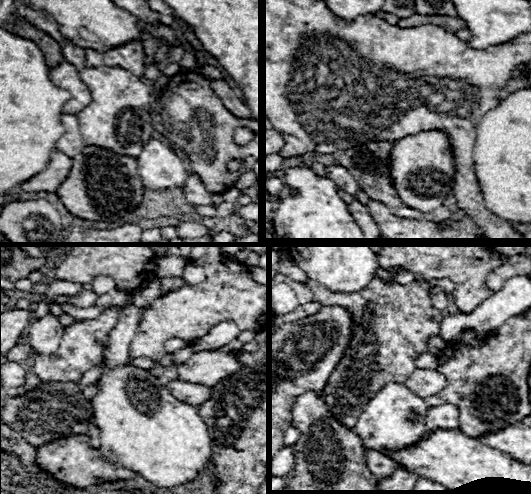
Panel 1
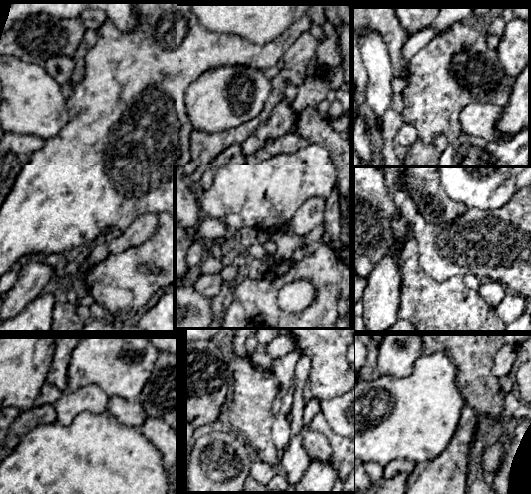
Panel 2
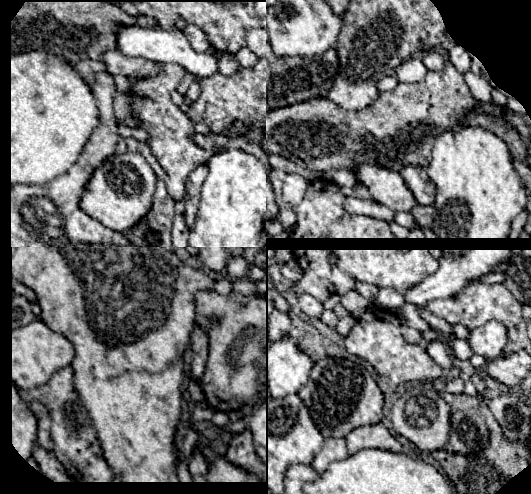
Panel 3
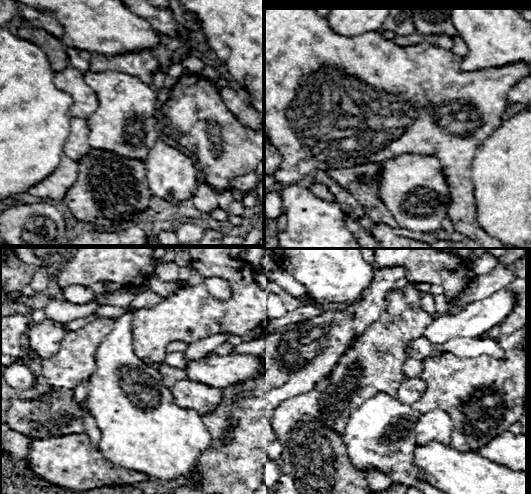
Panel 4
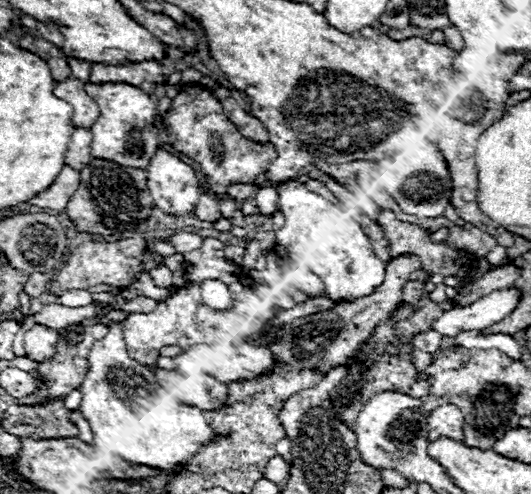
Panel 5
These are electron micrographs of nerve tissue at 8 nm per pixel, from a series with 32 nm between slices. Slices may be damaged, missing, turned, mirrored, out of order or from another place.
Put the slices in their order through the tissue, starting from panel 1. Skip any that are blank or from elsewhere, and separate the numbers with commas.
1, 3, 4, 5, 2

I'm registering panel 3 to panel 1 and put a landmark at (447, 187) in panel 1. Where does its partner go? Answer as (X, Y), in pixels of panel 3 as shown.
(110, 159)

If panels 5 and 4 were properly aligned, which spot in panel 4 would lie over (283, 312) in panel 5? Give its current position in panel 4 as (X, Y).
(274, 320)

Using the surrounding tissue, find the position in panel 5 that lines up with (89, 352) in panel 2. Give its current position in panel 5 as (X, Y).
(131, 101)

